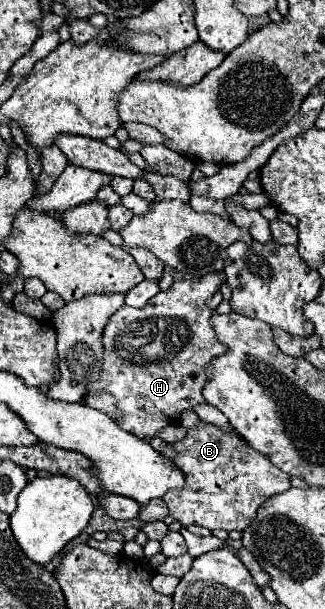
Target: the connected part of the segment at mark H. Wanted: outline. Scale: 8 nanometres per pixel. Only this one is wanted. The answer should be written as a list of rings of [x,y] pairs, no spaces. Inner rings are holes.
[[[210,272],[194,280],[186,280],[186,278],[174,280],[174,284],[168,290],[158,292],[154,298],[150,298],[150,302],[144,308],[124,306],[106,324],[102,334],[102,344],[104,344],[102,372],[96,382],[86,386],[88,390],[86,394],[96,394],[96,392],[112,394],[116,398],[116,410],[118,410],[118,418],[114,420],[126,432],[142,440],[150,440],[158,436],[158,432],[162,432],[166,426],[178,422],[182,412],[206,404],[202,396],[202,388],[206,382],[204,366],[212,358],[226,352],[226,346],[216,340],[216,334],[210,326],[210,316],[214,312],[206,306],[206,300],[220,290],[222,282],[224,278],[218,272]]]

